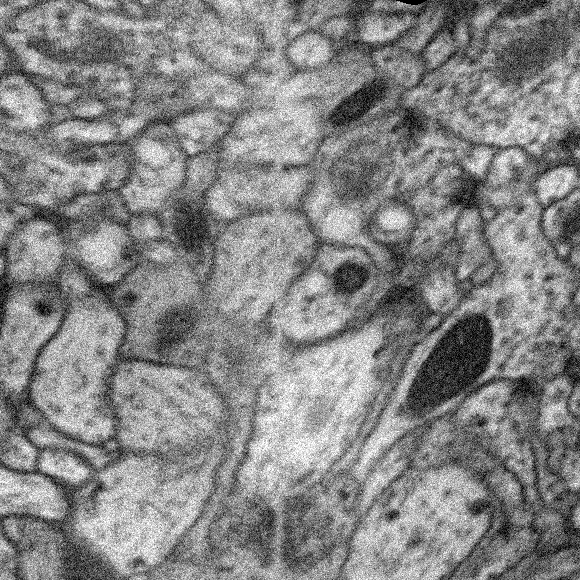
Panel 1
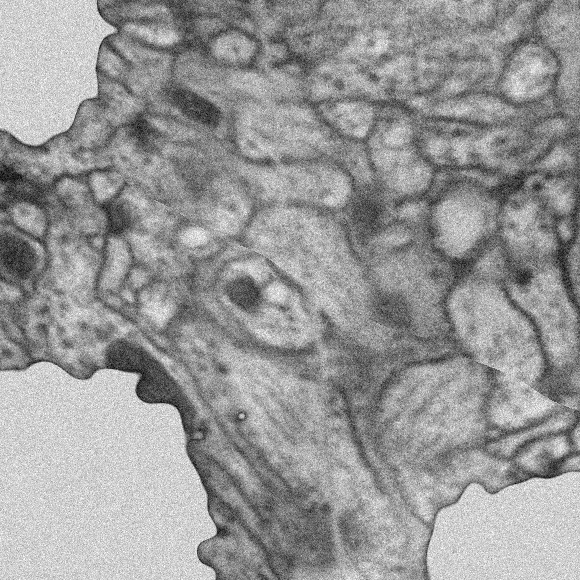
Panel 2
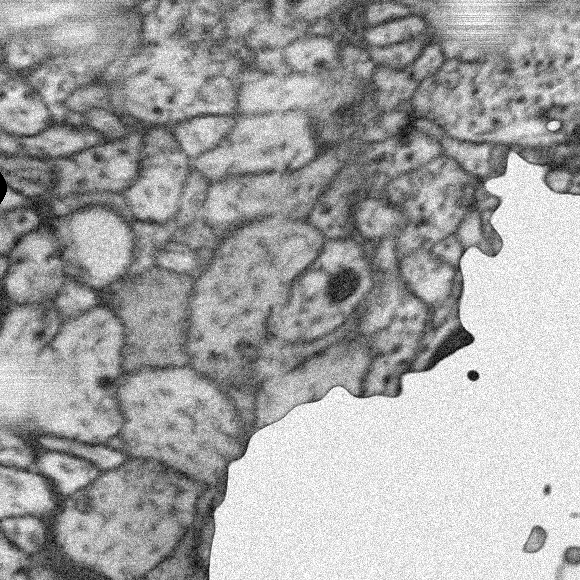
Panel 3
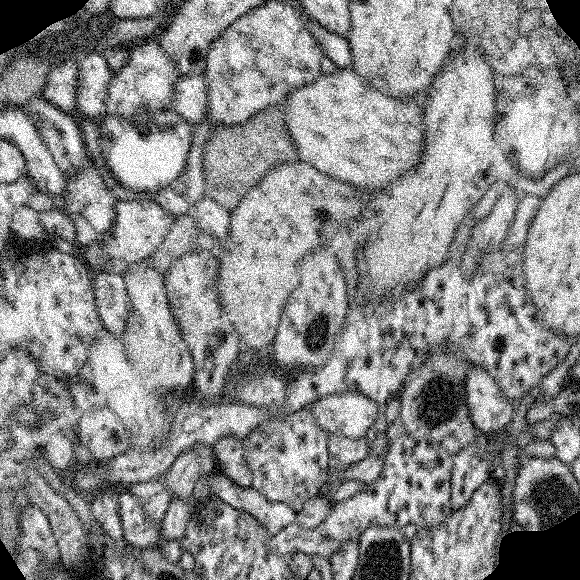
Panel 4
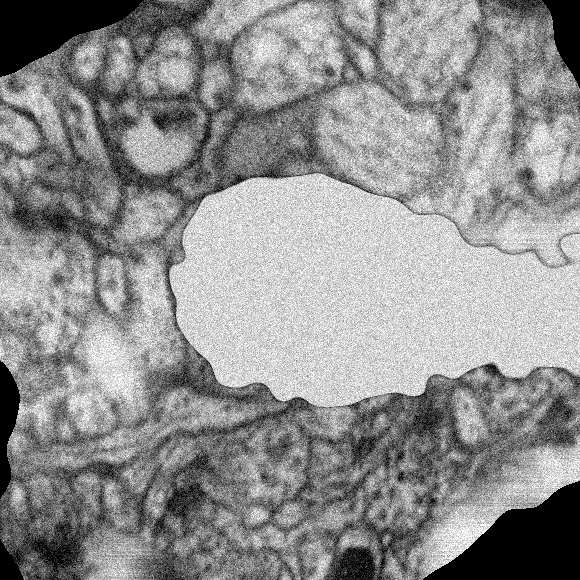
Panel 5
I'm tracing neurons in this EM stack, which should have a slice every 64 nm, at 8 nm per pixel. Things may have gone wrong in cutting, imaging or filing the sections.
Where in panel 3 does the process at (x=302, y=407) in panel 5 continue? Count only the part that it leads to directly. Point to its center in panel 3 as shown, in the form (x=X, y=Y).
(x=430, y=280)

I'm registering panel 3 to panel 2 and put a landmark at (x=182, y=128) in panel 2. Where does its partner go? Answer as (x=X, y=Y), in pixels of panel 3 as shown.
(x=369, y=127)

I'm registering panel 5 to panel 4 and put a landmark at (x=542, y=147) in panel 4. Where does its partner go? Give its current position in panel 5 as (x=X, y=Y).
(x=556, y=173)

